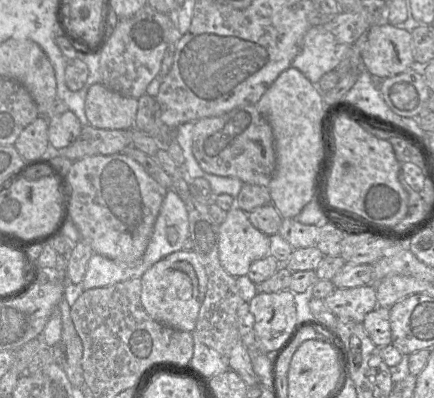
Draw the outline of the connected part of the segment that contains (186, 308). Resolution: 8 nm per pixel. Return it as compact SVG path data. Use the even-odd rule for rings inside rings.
M174 252L154 264L141 279L141 303L155 321L179 331L195 330L199 310L207 291L207 275L198 255Z

